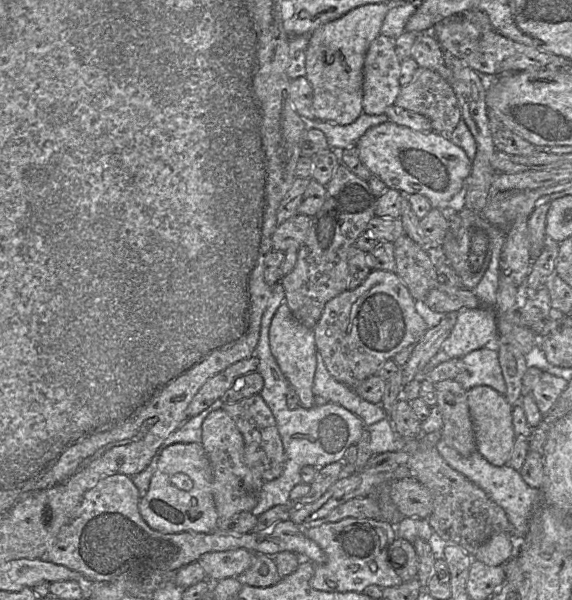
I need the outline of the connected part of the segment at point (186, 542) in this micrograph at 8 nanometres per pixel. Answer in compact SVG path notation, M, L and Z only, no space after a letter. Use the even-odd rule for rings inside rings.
M118 474L100 480L85 493L80 505L61 528L44 560L65 566L93 582L99 582L111 581L133 568L178 571L207 552L238 548L268 556L291 551L314 564L324 564L327 559L320 546L304 534L303 527L289 519L279 521L266 534L254 531L245 534L219 531L162 533L152 529L143 520L140 514L141 499L137 487L128 476Z

